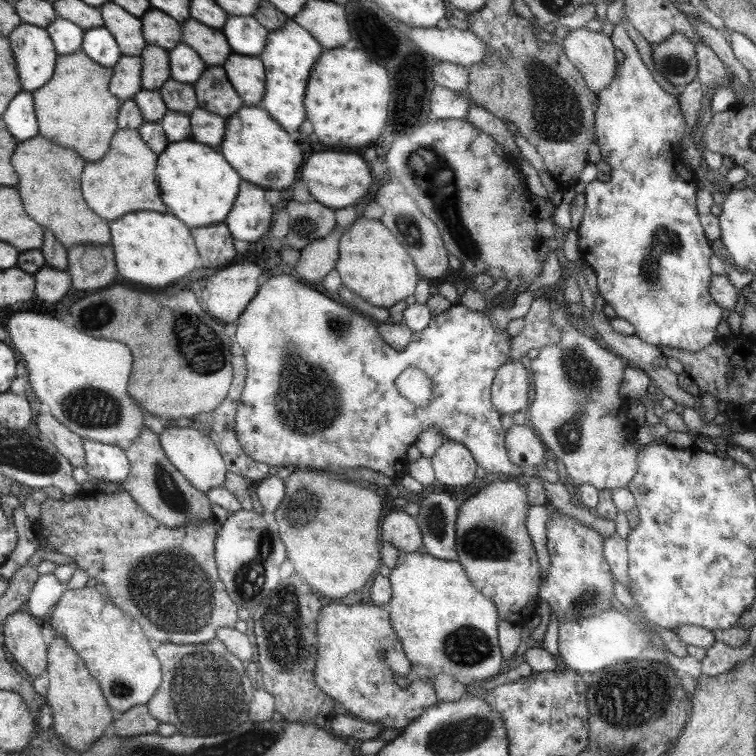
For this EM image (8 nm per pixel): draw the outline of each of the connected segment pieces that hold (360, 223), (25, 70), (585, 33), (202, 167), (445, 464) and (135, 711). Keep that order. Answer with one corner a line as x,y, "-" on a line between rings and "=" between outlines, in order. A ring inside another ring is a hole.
359,216
346,228
339,237
338,262
334,269
340,276
342,286
355,292
359,303
365,303
369,308
381,307
388,309
396,302
404,301
413,295
417,282
414,260
405,248
395,242
390,230
377,219
366,219
=
23,23
10,38
23,91
34,93
54,77
58,50
45,28
=
584,27
569,31
560,43
565,56
579,70
589,90
598,96
615,77
615,48
610,37
=
191,138
169,143
159,153
159,170
156,170
156,174
159,190
163,190
163,202
167,202
167,208
171,214
175,214
175,218
183,218
183,222
187,222
191,228
223,222
233,206
237,186
241,182
237,172
223,160
219,152
=
446,441
430,459
434,478
447,486
465,486
475,474
474,458
461,443
=
135,705
115,718
110,732
120,737
155,733
158,723
149,716
146,705

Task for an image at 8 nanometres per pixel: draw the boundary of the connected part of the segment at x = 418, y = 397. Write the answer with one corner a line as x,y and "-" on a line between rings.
418,368
403,369
395,382
399,393
419,410
426,410
432,398
432,380

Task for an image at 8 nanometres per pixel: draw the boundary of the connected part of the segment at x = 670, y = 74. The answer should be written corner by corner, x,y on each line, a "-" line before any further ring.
671,34
667,40
651,44
650,47
657,70
673,86
686,85
697,78
695,42
691,42
684,34

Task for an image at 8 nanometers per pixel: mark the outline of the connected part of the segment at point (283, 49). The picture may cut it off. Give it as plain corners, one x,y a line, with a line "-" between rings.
291,18
287,26
269,32
269,36
266,37
266,46
259,54
266,75
266,90
262,99
263,109
267,110
270,117
275,118
275,122
279,122
279,126
283,126
283,130
287,132
297,132
297,128
305,120
303,94
305,94
309,72
315,60
319,58
319,54
321,54
321,44
309,31
299,27

